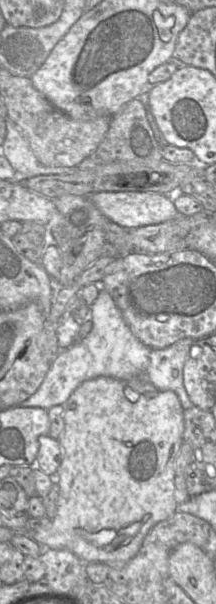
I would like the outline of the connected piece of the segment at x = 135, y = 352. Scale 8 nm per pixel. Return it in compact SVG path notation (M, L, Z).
M103 288L100 289L90 309L93 321L92 330L83 340L73 343L58 353L38 390L18 406L49 410L54 406L64 405L84 381L104 376L119 380L138 377L149 382L159 391L175 392L182 408L189 409L192 402L184 387L183 366L191 346L198 339L182 338L161 349L146 346L133 334L114 299Z

